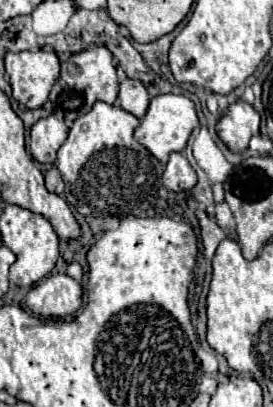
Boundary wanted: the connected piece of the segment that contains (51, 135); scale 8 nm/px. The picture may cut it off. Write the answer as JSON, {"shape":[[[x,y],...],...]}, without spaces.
{"shape":[[[58,116],[40,118],[30,132],[30,152],[36,162],[54,164],[56,152],[68,138],[68,126]]]}

